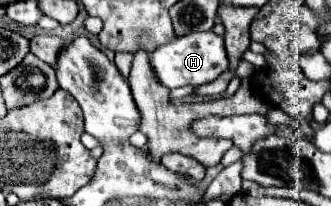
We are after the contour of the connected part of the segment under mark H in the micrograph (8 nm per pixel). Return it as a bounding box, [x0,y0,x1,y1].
[150,31,228,89]

